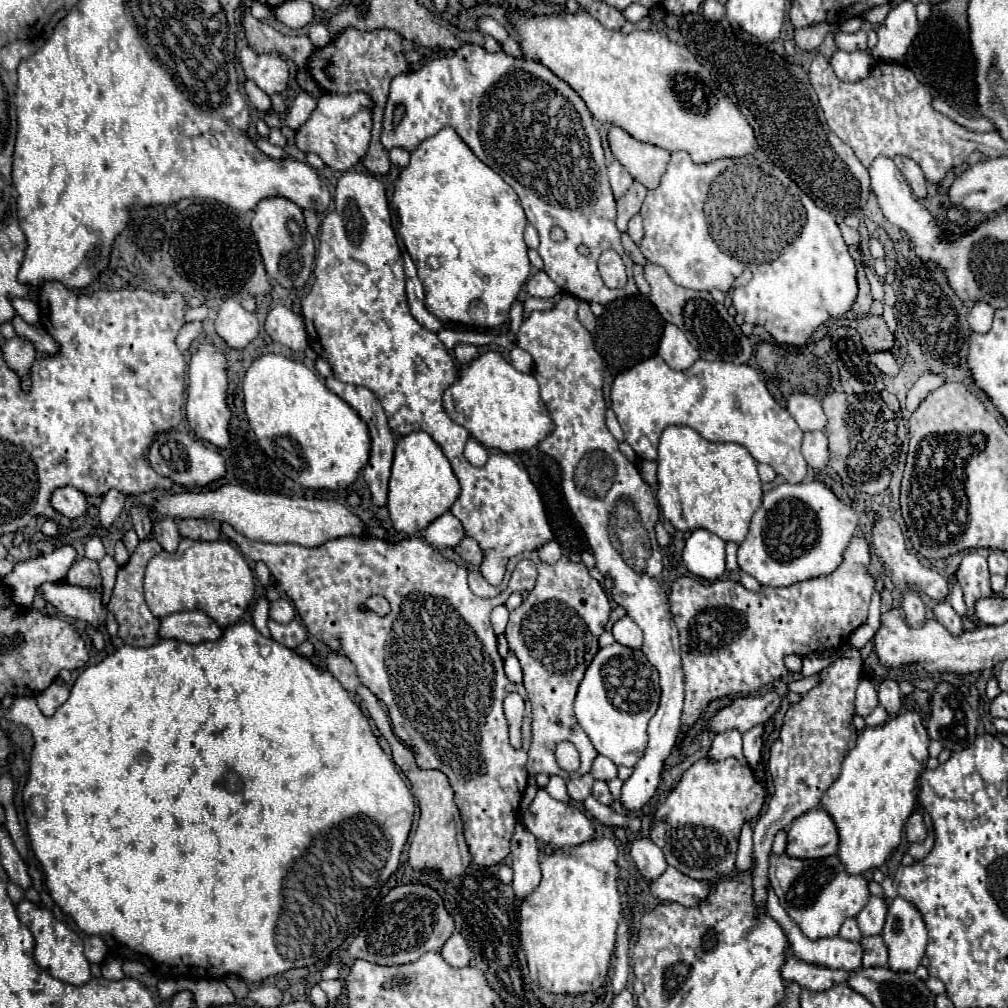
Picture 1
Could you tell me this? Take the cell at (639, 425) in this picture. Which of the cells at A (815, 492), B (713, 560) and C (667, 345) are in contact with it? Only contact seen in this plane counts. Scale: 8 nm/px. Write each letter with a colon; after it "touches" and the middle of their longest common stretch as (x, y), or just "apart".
A: touches (795, 483)
B: apart
C: touches (671, 367)

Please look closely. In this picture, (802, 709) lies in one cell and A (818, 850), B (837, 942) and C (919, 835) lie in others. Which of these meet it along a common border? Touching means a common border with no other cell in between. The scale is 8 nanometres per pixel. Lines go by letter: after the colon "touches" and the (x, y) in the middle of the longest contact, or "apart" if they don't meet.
A: touches (800, 815)
B: touches (766, 901)
C: apart

